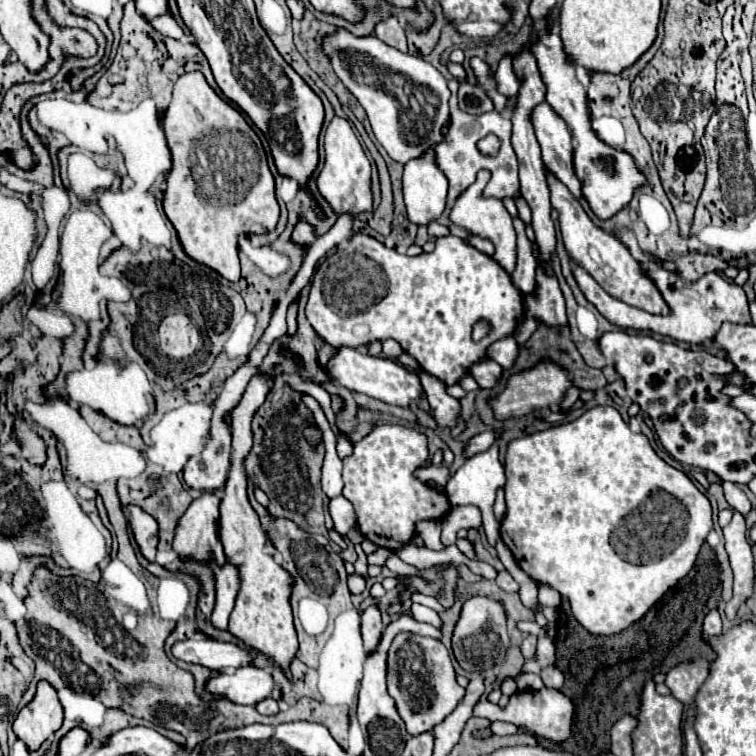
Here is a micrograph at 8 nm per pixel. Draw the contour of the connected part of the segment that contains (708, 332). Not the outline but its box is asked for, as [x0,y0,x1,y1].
[574,265,750,345]

